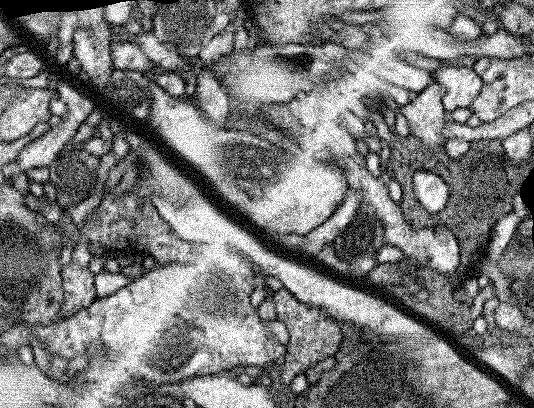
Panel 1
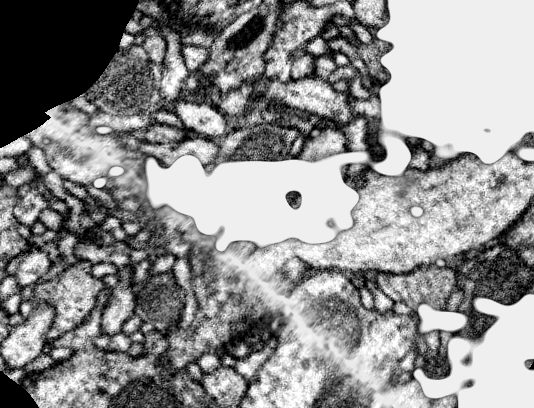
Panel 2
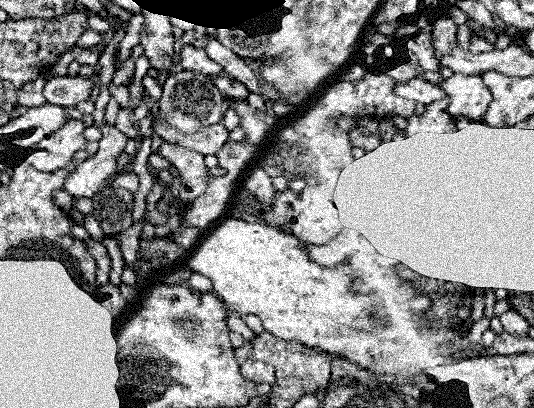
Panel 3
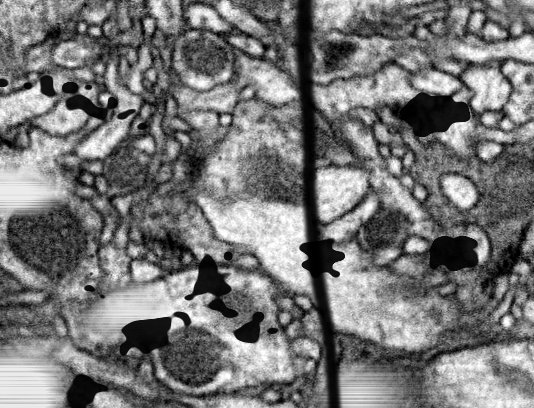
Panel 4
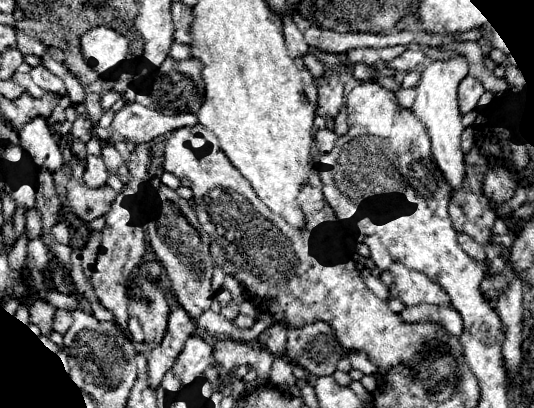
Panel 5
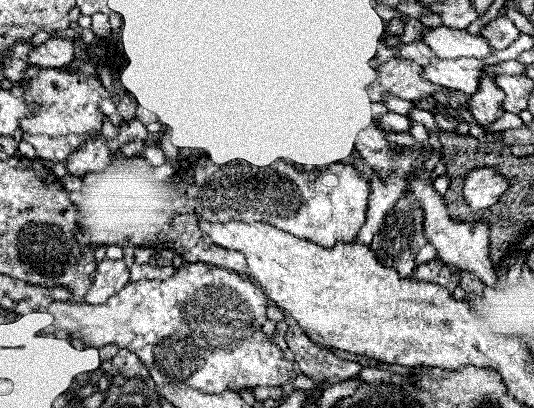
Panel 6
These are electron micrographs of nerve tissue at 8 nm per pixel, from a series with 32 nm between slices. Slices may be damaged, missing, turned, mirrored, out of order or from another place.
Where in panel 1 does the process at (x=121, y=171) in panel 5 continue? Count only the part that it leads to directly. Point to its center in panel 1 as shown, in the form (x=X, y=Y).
(x=353, y=123)

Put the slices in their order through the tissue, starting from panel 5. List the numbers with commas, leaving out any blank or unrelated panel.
5, 6, 2, 1, 4, 3

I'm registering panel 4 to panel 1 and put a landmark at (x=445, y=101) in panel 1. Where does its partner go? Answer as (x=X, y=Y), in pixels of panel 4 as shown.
(x=473, y=104)

